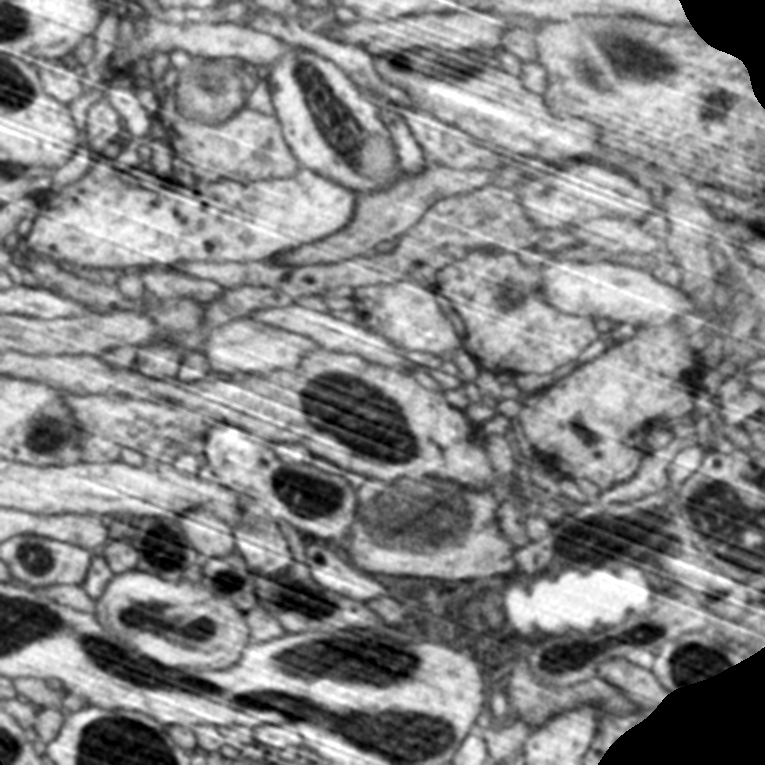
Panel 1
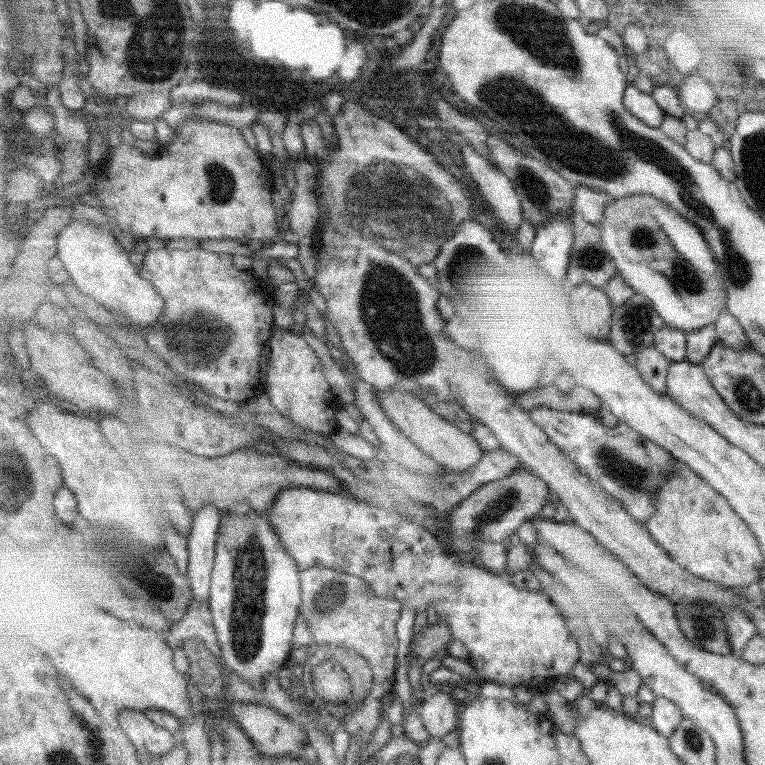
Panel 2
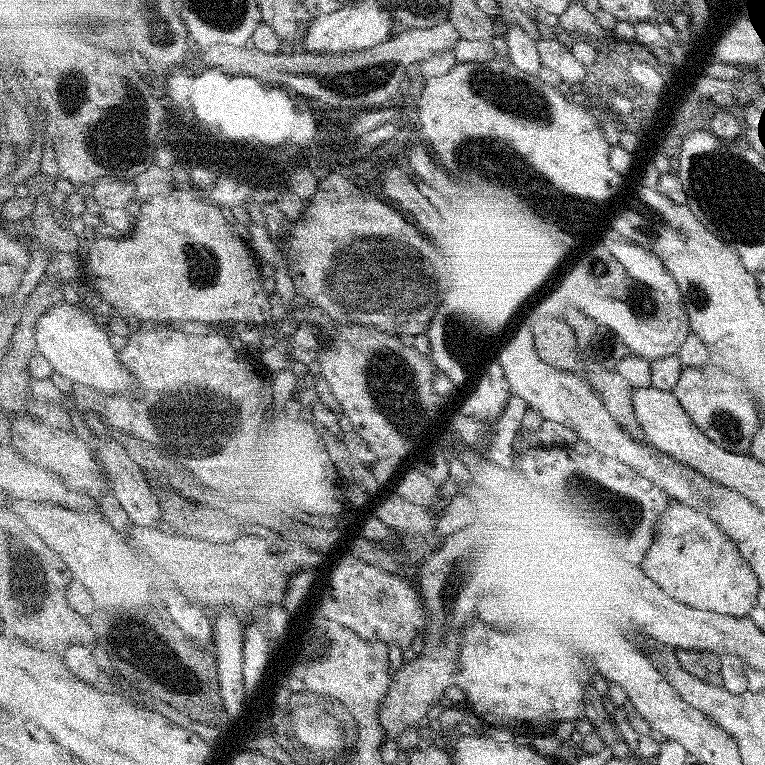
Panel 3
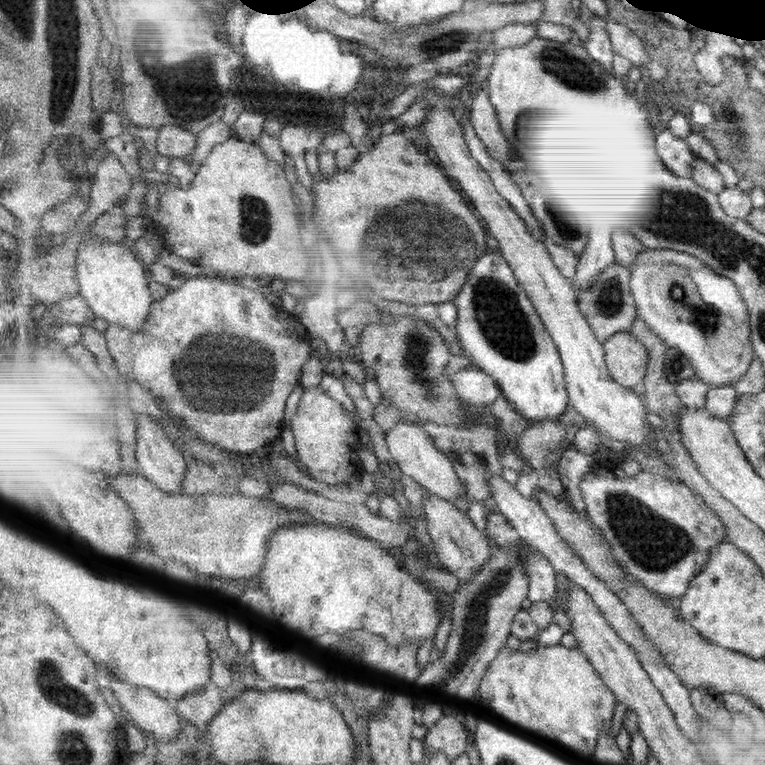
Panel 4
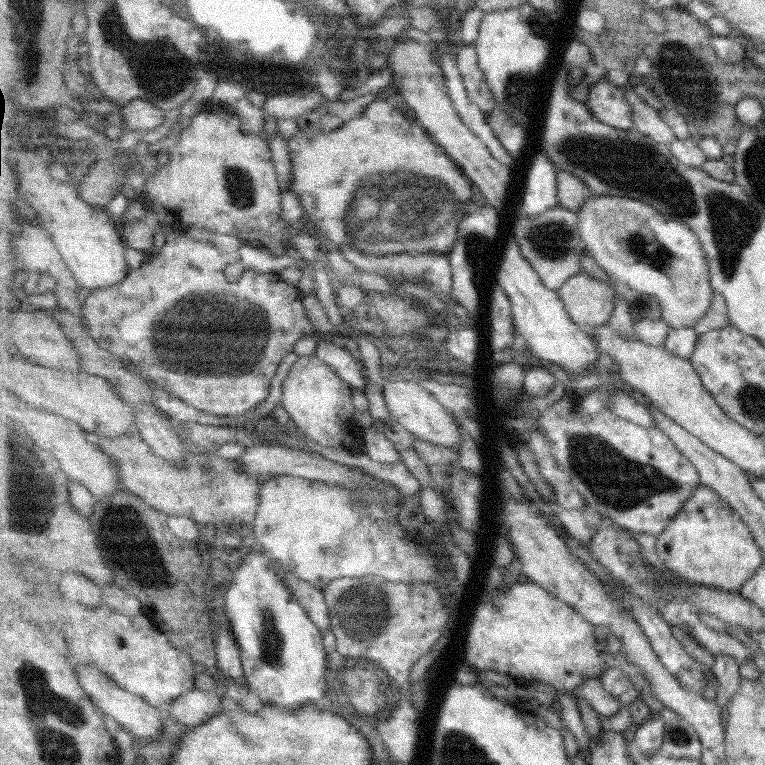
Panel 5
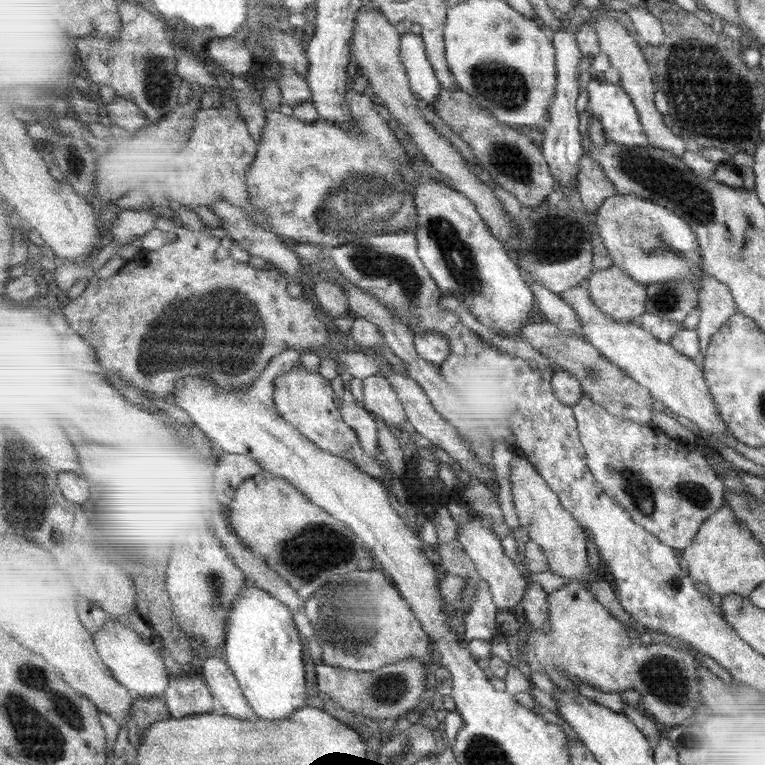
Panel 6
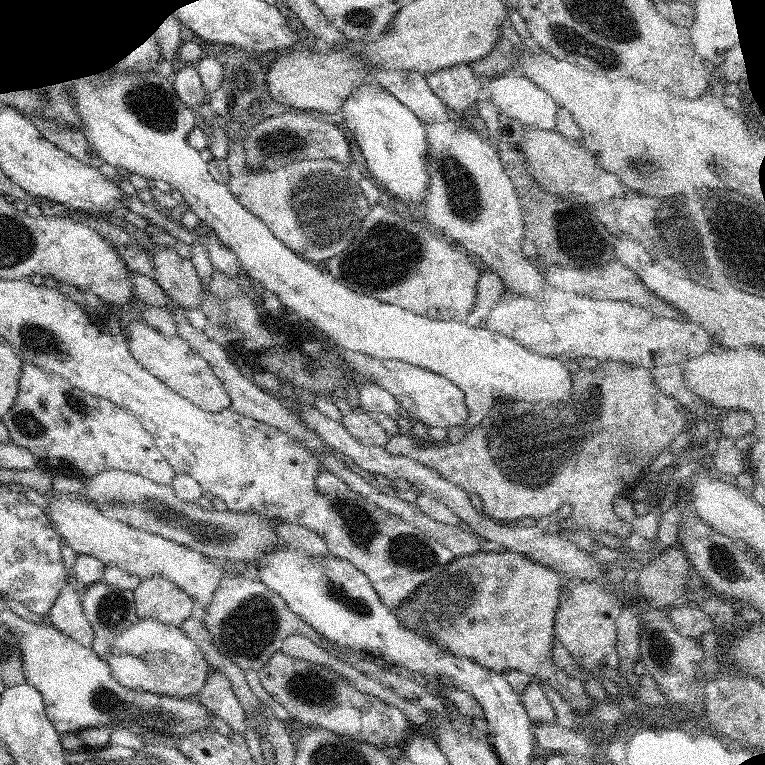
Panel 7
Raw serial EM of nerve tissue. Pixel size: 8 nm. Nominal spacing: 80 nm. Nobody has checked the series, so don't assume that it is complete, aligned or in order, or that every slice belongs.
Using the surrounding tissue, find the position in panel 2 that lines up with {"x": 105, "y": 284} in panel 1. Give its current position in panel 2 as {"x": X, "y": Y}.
{"x": 530, "y": 576}

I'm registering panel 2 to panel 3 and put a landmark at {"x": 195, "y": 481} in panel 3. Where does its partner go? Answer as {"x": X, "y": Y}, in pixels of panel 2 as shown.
{"x": 192, "y": 394}

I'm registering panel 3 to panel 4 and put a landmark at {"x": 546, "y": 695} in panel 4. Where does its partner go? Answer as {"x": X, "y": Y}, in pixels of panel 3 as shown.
{"x": 532, "y": 680}

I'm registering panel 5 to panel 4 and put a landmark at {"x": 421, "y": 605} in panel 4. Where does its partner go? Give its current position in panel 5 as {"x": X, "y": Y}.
{"x": 437, "y": 556}

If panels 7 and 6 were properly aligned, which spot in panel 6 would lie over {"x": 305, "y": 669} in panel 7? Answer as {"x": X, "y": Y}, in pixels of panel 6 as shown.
{"x": 505, "y": 183}

